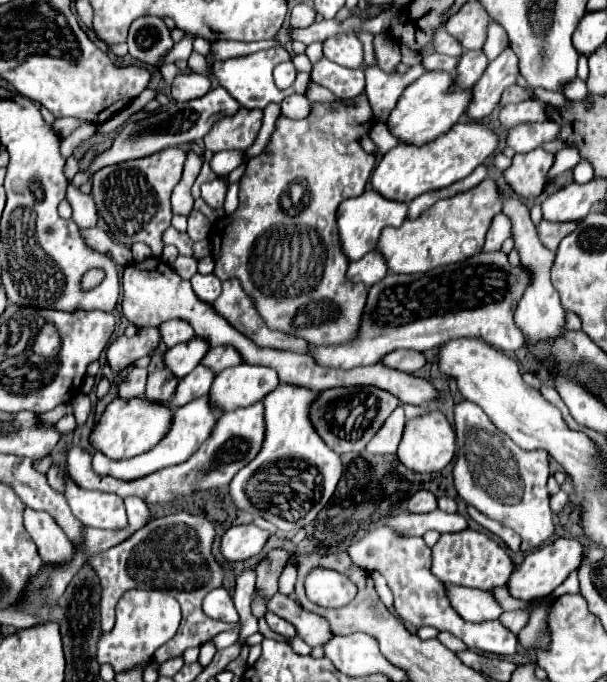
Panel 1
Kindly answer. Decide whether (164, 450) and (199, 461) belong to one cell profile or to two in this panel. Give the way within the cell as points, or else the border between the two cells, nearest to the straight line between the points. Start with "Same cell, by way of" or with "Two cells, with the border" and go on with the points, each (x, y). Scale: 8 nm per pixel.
Two cells, with the border (150, 474), (162, 470), (162, 468), (186, 462), (195, 451), (198, 451), (198, 448), (204, 443), (208, 435)

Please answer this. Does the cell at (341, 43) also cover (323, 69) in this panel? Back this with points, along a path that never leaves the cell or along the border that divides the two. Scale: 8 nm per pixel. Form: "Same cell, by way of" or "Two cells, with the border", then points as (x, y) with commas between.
Two cells, with the border (323, 55), (326, 58), (328, 58), (330, 62), (333, 62), (334, 64), (339, 64), (340, 66), (344, 66), (344, 68), (362, 68)

